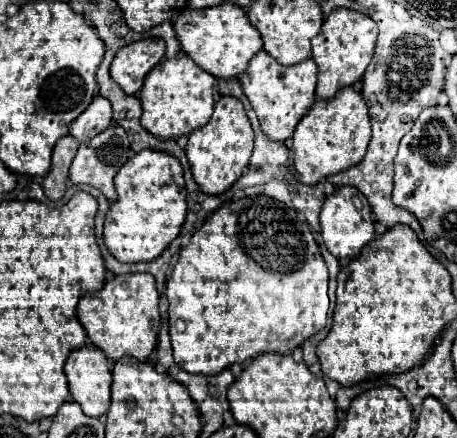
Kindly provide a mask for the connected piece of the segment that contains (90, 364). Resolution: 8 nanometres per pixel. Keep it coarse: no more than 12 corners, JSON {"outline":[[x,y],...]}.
{"outline":[[96,346],[70,352],[68,388],[86,416],[110,406],[110,360]]}

